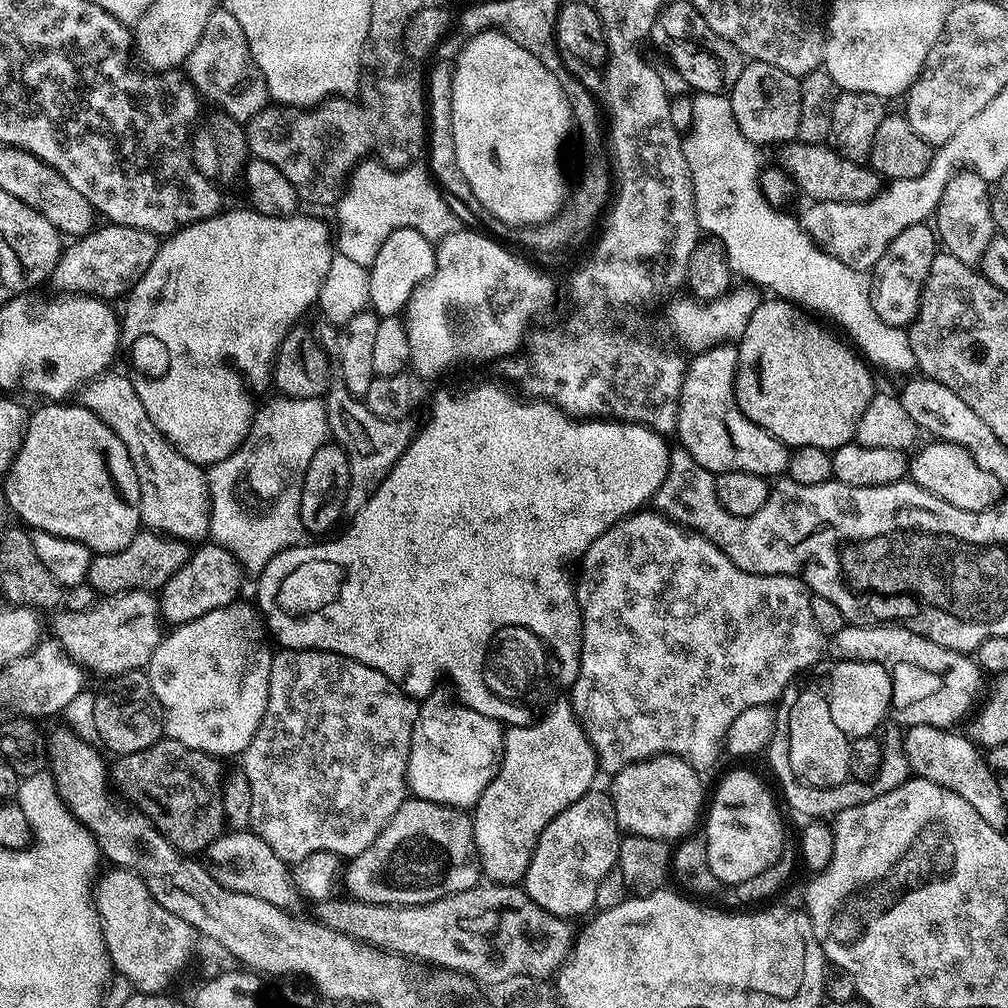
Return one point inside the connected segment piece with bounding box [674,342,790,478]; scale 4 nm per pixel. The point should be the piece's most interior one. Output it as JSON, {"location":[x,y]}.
{"location":[710,425]}

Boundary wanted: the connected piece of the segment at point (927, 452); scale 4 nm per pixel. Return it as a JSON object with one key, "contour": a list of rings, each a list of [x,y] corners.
{"contour":[[[928,442],[924,449],[910,460],[911,483],[930,490],[938,498],[950,502],[950,506],[958,506],[958,510],[984,512],[1001,503],[1002,486],[990,470],[982,470],[978,462],[962,446],[943,442]]]}

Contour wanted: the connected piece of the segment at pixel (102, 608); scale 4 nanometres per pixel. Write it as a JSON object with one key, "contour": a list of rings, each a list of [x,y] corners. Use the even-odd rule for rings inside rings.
{"contour":[[[142,588],[133,592],[119,592],[113,596],[101,595],[86,610],[60,610],[55,616],[54,639],[64,655],[73,663],[79,664],[85,673],[97,672],[103,678],[147,669],[150,658],[162,639],[159,628],[162,618],[157,597]]]}

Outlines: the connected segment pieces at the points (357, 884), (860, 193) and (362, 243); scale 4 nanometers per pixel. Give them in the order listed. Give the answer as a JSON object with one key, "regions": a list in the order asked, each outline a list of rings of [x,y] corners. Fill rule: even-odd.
{"regions":[[[[405,798],[402,806],[398,806],[398,810],[392,815],[390,820],[386,822],[386,826],[380,831],[378,838],[374,838],[374,842],[370,842],[370,846],[366,846],[366,850],[362,850],[357,856],[351,857],[351,859],[347,861],[346,872],[347,868],[348,888],[352,891],[349,893],[351,893],[355,899],[361,900],[366,904],[425,904],[426,902],[434,902],[443,896],[449,896],[455,892],[477,887],[478,881],[482,876],[482,869],[478,863],[476,854],[471,815],[462,808],[452,808],[448,804],[435,804],[429,800],[418,800],[415,798]]],[[[797,138],[779,145],[777,152],[780,153],[777,154],[775,163],[799,191],[801,188],[809,196],[809,201],[860,202],[881,191],[882,178],[877,172],[863,163],[846,158],[827,143],[807,144]]],[[[362,162],[351,173],[344,194],[335,205],[334,211],[336,220],[340,223],[340,233],[335,233],[334,244],[338,252],[351,261],[371,266],[374,258],[380,255],[382,242],[386,242],[392,232],[411,230],[422,234],[430,242],[443,240],[457,227],[456,216],[452,213],[451,207],[453,208],[453,205],[442,195],[441,189],[434,183],[429,169],[423,163],[413,162],[408,167],[397,170],[385,168],[379,162]]]]}

